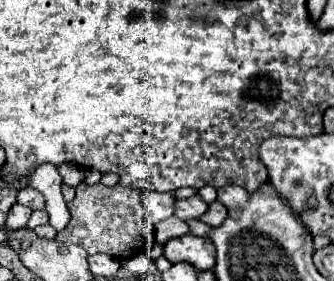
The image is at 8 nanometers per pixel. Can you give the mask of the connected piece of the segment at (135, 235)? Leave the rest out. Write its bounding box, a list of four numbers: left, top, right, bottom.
[56,183,156,259]

